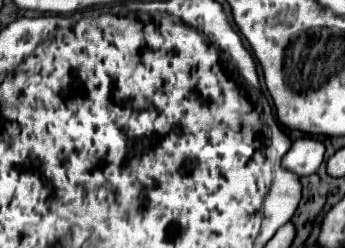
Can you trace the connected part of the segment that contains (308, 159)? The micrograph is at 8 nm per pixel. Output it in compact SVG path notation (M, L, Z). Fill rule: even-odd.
M302 136L292 144L288 154L282 158L282 166L286 170L292 170L294 174L310 176L324 162L324 152L326 152L326 146L320 140Z

